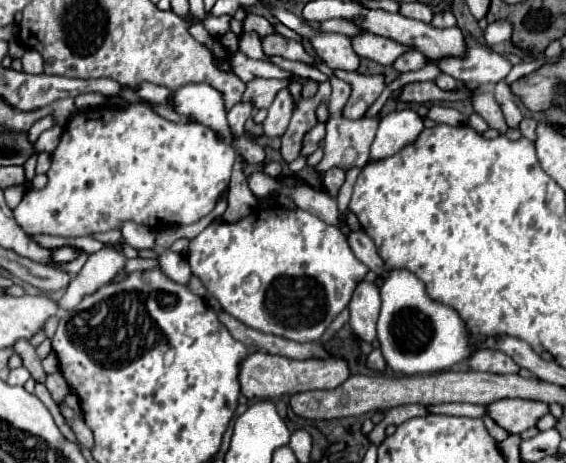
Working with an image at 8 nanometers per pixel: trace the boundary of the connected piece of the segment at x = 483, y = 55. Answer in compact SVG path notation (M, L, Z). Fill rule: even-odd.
M465 35L465 39L469 39L469 55L465 55L465 59L433 61L433 63L437 63L441 73L453 75L453 79L457 79L465 85L473 85L473 87L493 85L507 77L507 73L511 71L513 65L503 55L489 51L489 47L481 45L471 35Z

